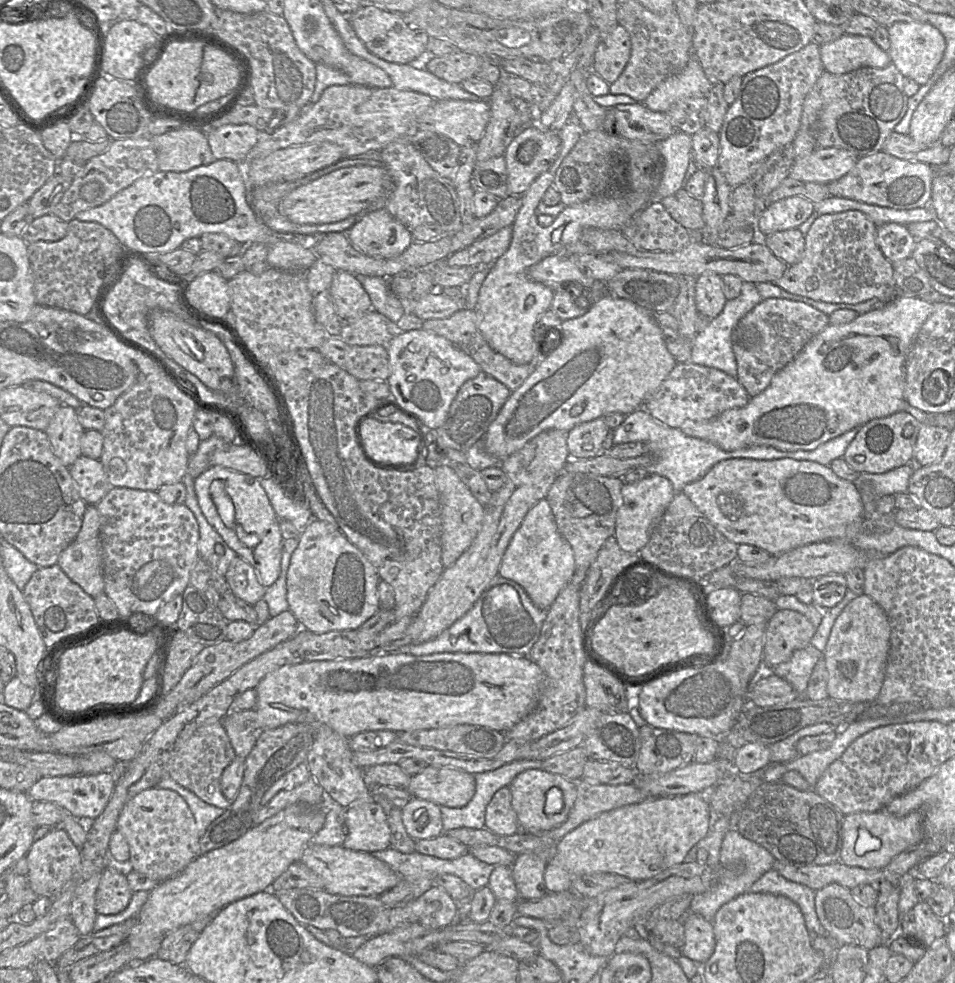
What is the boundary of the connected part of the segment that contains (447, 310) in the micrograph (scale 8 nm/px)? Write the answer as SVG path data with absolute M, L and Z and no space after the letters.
M435 287L411 305L411 312L421 320L444 319L464 308L463 298L452 299Z

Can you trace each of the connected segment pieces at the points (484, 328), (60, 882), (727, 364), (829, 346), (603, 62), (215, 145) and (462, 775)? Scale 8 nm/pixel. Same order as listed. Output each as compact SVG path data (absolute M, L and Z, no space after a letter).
M549 170L541 173L529 186L527 191L521 196L522 206L511 225L512 237L506 252L496 259L489 266L487 274L479 292L476 303L476 313L478 316L478 326L483 337L496 352L502 354L517 365L529 364L538 353L538 346L534 341L534 325L539 318L550 308L553 291L538 282L533 281L528 276L528 269L533 264L551 255L571 255L569 247L581 241L584 230L588 228L599 229L621 229L647 204L648 196L635 194L622 186L618 186L614 191L607 194L594 196L586 201L566 206L554 219L553 223L547 227L542 227L538 221L539 215L536 211L537 206L542 202L542 197L546 190L552 186L554 174Z
M56 827L43 838L35 840L26 854L28 864L27 879L29 887L38 897L56 898L71 881L81 864L80 850L75 846L67 832Z
M743 282L740 295L735 299L727 300L721 313L711 319L702 332L696 334L693 341L690 362L716 368L737 379L737 362L731 340L732 332L740 319L762 300L763 298L759 294L755 283Z
M899 296L883 308L859 315L850 323L829 323L792 361L773 376L764 391L751 397L745 406L726 410L710 419L687 420L680 430L686 436L709 441L724 450L737 450L755 445L772 446L783 451L813 450L872 419L904 411L907 356L933 307L933 303L918 297Z
M618 24L609 34L600 39L594 53L592 71L611 84L624 70L630 52L630 36L626 29Z
M226 124L207 134L215 159L247 161L248 153L259 138L259 131L249 124Z
M428 765L422 772L411 776L406 790L413 797L439 806L460 808L475 794L475 777L461 769Z

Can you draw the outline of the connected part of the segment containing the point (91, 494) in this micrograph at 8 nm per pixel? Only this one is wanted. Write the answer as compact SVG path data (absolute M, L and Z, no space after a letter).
M81 455L69 467L69 472L87 505L98 504L113 488L99 459Z

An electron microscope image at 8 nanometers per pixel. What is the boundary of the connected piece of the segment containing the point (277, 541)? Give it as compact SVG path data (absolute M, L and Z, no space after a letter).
M210 466L194 481L200 509L208 523L226 544L252 565L259 582L266 588L273 585L281 572L283 536L277 517L260 480L225 468Z

